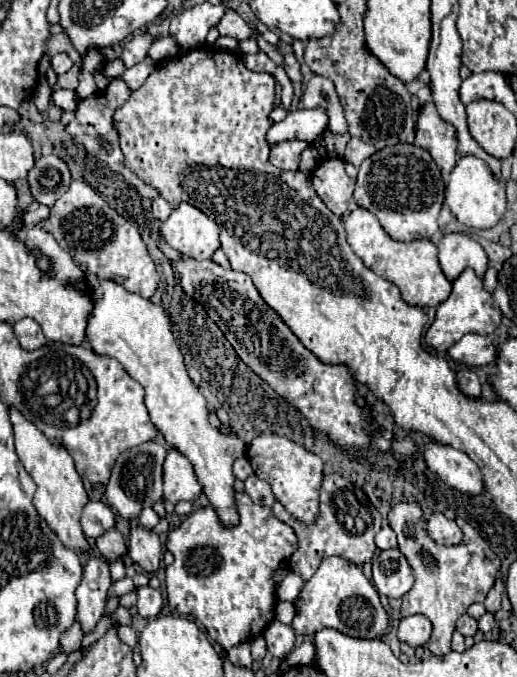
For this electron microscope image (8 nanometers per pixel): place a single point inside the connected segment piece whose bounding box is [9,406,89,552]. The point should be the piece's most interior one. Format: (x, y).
(60, 497)

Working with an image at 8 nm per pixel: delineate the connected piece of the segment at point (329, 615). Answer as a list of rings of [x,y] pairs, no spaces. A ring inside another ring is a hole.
[[[329,556],[321,562],[311,580],[305,582],[299,598],[295,600],[297,616],[293,630],[301,636],[311,636],[323,628],[335,628],[353,638],[381,638],[389,626],[389,616],[379,600],[379,594],[363,570],[341,556]]]

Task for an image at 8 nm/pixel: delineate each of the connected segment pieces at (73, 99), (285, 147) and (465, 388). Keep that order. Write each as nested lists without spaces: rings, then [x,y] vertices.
[[[59,88],[53,92],[53,102],[57,106],[61,106],[63,110],[75,110],[77,108],[77,94],[73,90]]]
[[[287,140],[283,144],[277,144],[271,148],[269,154],[269,162],[281,170],[297,170],[297,162],[301,152],[309,146],[309,142],[301,142],[301,140]]]
[[[463,368],[463,370],[457,372],[457,384],[459,384],[461,392],[467,394],[467,396],[475,396],[475,398],[481,396],[479,378],[477,378],[477,374],[471,368]]]

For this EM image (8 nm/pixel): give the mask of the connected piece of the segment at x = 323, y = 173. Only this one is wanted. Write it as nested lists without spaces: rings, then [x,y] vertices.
[[[325,160],[317,166],[311,176],[313,188],[317,196],[325,202],[325,206],[335,216],[345,216],[349,210],[349,202],[353,200],[353,180],[345,172],[343,160]]]

